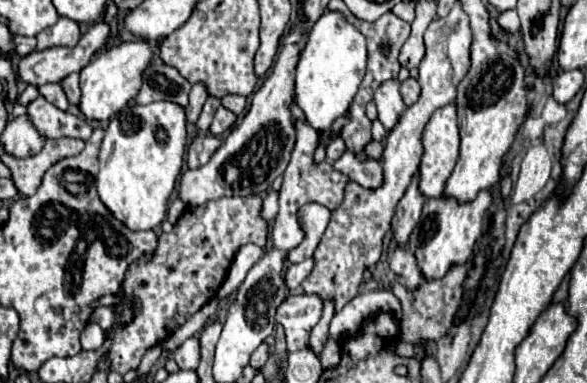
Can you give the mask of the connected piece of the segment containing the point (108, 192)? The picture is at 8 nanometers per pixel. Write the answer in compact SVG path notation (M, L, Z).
M151 102L147 106L133 104L123 108L109 120L105 138L99 154L99 176L97 192L101 202L111 210L111 214L123 222L129 230L147 230L159 226L167 216L167 202L181 174L186 154L187 132L185 132L185 112L173 102Z

